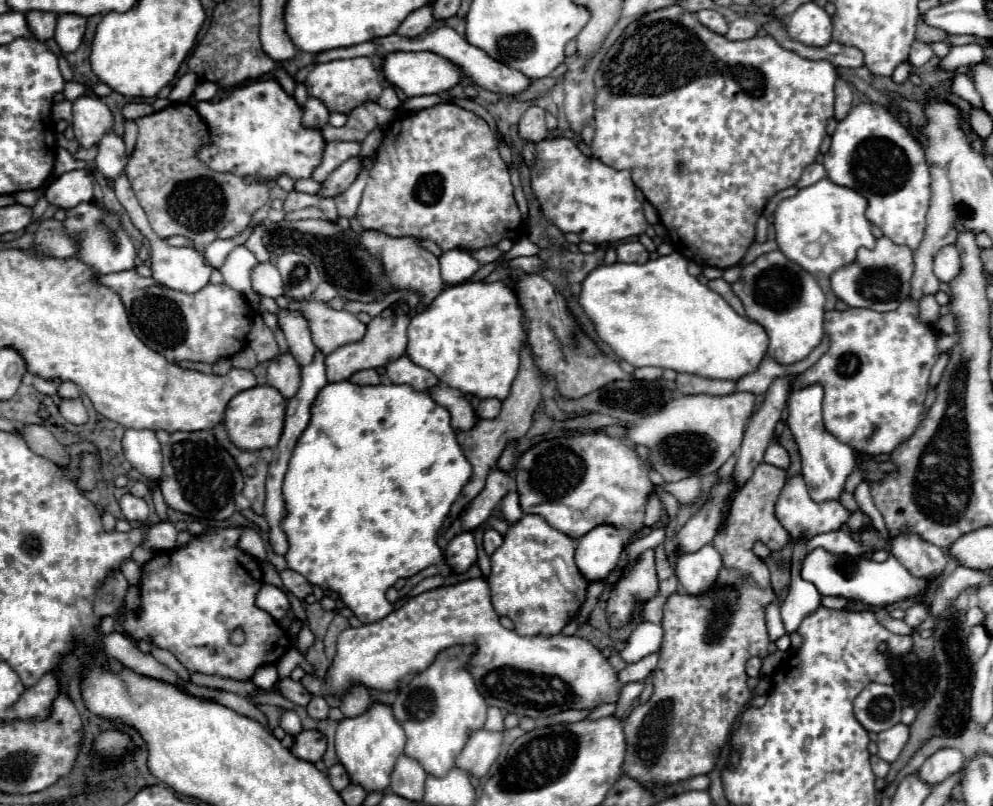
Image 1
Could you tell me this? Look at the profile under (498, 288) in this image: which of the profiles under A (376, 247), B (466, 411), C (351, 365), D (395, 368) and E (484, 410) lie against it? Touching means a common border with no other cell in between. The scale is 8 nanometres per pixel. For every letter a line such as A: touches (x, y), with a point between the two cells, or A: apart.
A: touches (434, 298)
B: touches (454, 388)
C: touches (407, 336)
D: touches (423, 368)
E: touches (493, 397)

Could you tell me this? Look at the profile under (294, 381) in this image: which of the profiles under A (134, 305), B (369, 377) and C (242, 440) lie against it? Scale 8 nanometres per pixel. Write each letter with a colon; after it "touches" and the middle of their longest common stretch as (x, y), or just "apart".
A: apart
B: apart
C: touches (278, 390)

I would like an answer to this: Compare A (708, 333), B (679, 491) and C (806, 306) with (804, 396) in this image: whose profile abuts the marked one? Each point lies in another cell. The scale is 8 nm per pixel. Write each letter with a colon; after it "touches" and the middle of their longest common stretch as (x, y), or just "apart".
A: apart
B: apart
C: apart

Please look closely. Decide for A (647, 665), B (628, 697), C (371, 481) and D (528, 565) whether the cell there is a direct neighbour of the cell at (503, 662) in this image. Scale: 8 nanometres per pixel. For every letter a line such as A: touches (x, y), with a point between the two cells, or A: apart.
A: touches (619, 680)
B: touches (620, 693)
C: touches (380, 620)
D: touches (535, 636)

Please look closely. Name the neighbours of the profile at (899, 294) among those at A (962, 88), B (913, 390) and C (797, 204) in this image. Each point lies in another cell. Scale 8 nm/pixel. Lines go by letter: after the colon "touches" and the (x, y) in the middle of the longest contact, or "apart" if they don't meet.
A: apart
B: touches (879, 310)
C: touches (856, 257)

